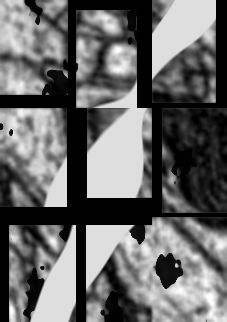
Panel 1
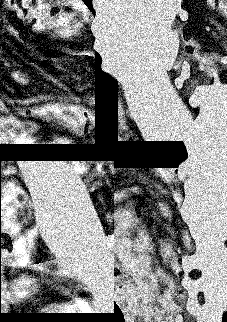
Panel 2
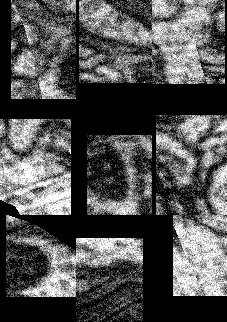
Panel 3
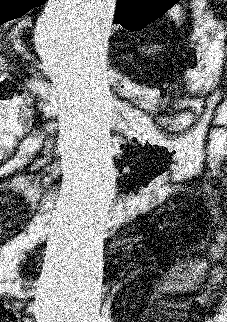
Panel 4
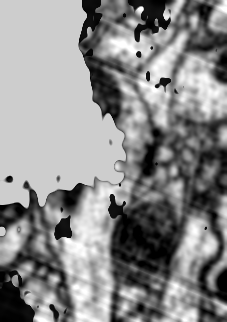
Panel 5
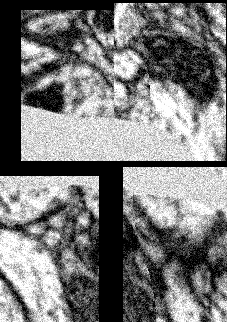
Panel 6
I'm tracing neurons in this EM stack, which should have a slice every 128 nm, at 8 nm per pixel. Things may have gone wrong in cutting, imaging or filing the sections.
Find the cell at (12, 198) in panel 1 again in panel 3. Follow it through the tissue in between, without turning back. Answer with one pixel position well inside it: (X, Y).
(210, 55)

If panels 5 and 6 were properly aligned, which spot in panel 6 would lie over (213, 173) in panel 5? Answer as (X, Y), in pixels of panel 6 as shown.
(31, 264)

